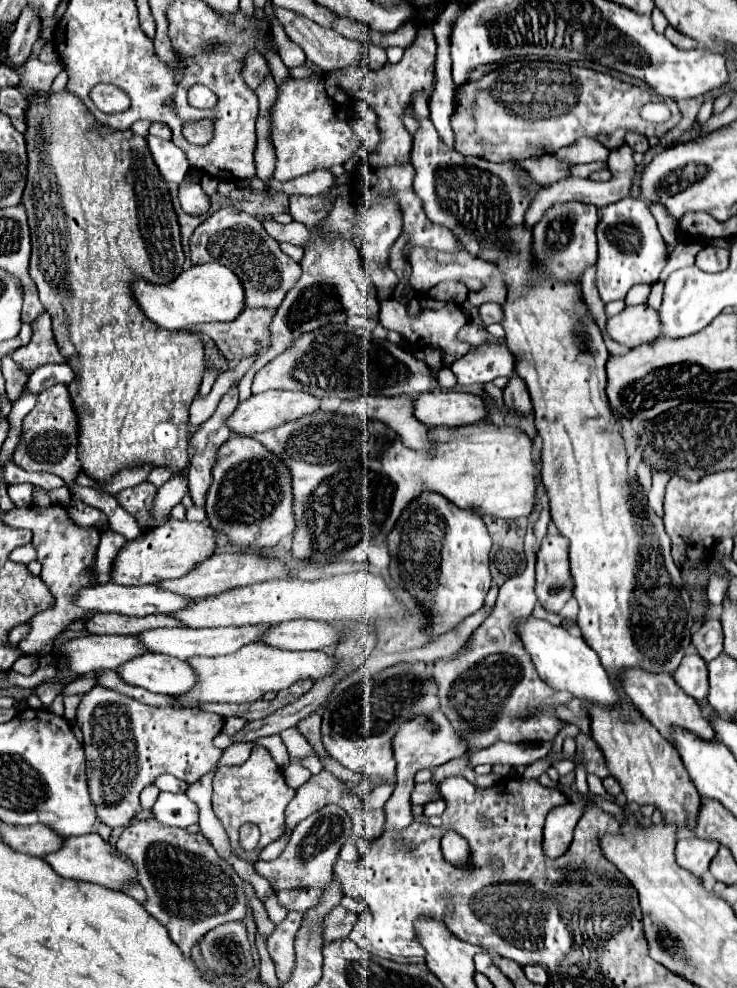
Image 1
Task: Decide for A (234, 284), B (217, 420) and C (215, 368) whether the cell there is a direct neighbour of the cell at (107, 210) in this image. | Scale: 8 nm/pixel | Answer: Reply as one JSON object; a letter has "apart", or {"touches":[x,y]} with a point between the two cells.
{"A":{"touches":[141,308]},"B":{"touches":[189,452]},"C":{"touches":[203,374]}}

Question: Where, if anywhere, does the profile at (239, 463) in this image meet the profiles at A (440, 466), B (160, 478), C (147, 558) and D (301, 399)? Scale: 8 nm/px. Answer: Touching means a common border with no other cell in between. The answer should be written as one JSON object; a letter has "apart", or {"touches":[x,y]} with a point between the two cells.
{"A":{"touches":[291,478]},"B":"apart","C":{"touches":[214,528]},"D":{"touches":[240,435]}}

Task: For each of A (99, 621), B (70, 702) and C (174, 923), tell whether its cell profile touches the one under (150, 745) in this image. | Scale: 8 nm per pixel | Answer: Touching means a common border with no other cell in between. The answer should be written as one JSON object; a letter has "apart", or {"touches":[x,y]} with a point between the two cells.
{"A":"apart","B":{"touches":[77,708]},"C":{"touches":[129,824]}}

